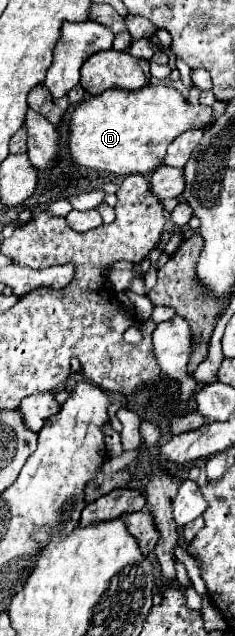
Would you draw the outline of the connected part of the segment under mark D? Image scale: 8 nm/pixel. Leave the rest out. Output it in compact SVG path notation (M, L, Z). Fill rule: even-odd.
M148 84L140 90L108 90L82 100L70 118L68 152L70 160L84 168L104 170L118 176L150 174L166 156L168 144L188 128L210 124L212 108L190 106L182 94L164 84Z

